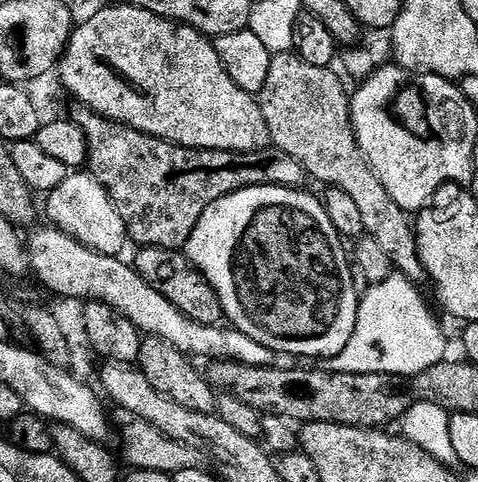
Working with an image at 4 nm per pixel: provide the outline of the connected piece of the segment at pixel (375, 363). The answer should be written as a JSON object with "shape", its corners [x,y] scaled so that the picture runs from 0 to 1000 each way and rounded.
{"shape":[[[824,568],[795,589],[768,598],[770,606],[753,618],[751,641],[743,647],[734,699],[709,737],[699,741],[703,774],[772,776],[803,784],[883,782],[927,747],[931,695],[858,585],[858,579]]]}

